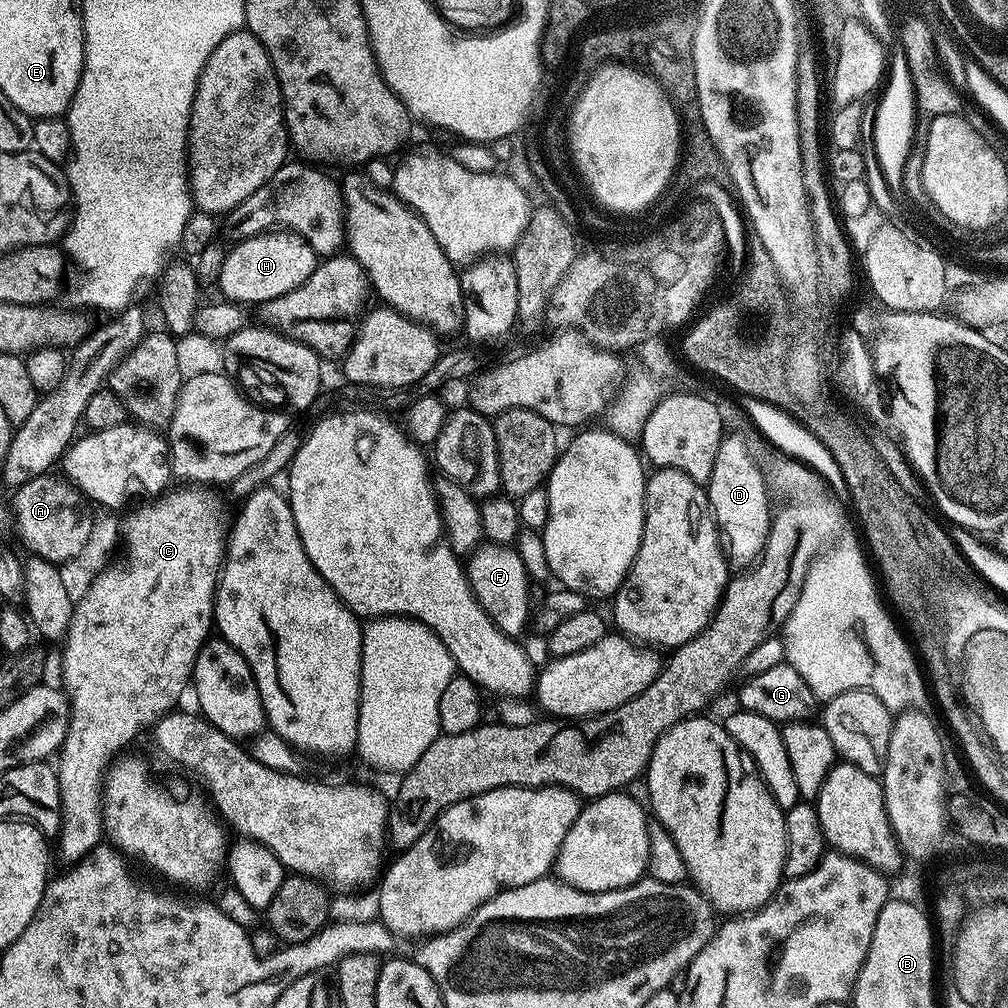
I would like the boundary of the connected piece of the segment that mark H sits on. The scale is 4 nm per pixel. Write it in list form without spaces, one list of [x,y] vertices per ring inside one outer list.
[[[269,230],[260,232],[256,236],[246,237],[233,244],[233,248],[228,252],[228,257],[224,260],[224,265],[220,268],[220,288],[228,295],[225,297],[229,301],[240,306],[247,306],[246,304],[259,306],[294,290],[299,284],[305,284],[318,263],[318,255],[315,250],[299,233],[294,231]]]

